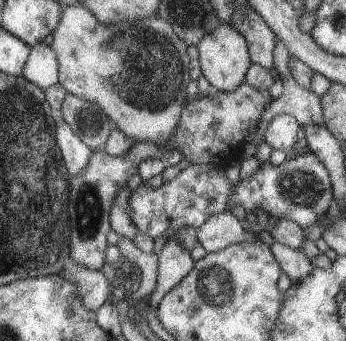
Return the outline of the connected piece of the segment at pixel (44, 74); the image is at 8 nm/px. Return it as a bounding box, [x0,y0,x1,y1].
[22,43,60,89]

